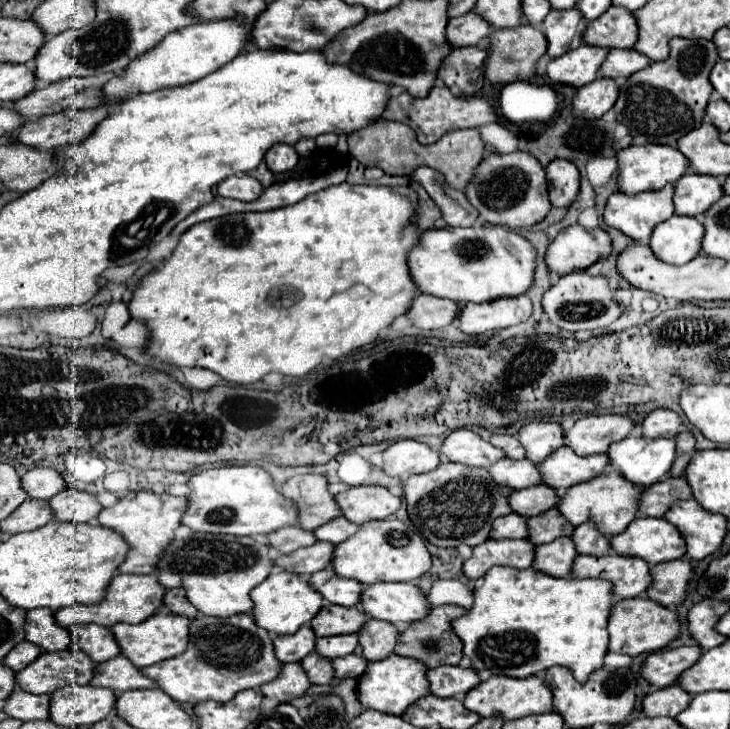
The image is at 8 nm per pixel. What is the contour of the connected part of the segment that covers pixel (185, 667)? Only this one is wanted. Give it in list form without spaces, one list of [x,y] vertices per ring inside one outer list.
[[[235,614],[229,618],[199,616],[189,624],[189,646],[181,656],[147,666],[141,672],[151,678],[163,692],[177,702],[229,702],[237,692],[259,688],[277,678],[281,664],[273,652],[271,634],[257,628],[251,614]]]

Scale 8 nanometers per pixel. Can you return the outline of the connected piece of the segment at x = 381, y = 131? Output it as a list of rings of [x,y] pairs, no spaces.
[[[381,118],[349,136],[349,154],[365,166],[381,168],[385,174],[413,174],[417,166],[431,166],[445,176],[451,188],[465,190],[465,184],[471,180],[477,164],[481,164],[485,156],[485,142],[477,130],[451,130],[435,144],[423,146],[417,142],[411,126]]]

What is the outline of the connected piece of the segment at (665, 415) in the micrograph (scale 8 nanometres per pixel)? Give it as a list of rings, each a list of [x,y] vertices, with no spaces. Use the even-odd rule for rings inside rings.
[[[657,408],[641,422],[641,434],[645,438],[675,438],[681,432],[681,418],[673,410]]]

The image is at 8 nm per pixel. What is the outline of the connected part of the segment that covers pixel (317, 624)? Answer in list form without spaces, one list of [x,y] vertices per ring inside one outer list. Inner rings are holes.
[[[325,604],[321,612],[317,612],[317,616],[311,620],[311,628],[315,636],[337,636],[337,634],[353,634],[361,630],[365,622],[367,622],[365,614],[357,608]]]

